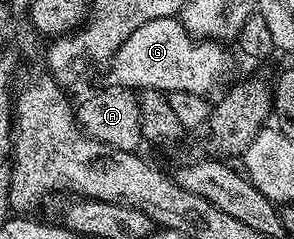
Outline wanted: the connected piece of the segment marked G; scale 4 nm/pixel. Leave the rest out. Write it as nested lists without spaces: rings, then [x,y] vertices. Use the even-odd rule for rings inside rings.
[[[177,17],[151,19],[151,23],[132,32],[107,70],[113,80],[110,82],[118,89],[157,89],[166,95],[183,91],[205,97],[229,73],[229,57],[225,49],[224,44],[194,37]]]

